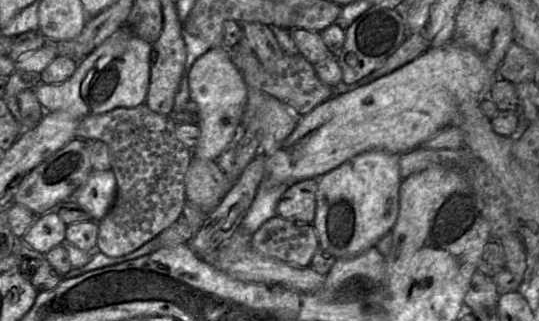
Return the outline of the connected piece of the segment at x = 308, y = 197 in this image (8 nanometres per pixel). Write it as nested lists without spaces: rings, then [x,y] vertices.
[[[305,179],[291,184],[279,199],[276,214],[296,224],[313,224],[317,188],[317,179]]]

